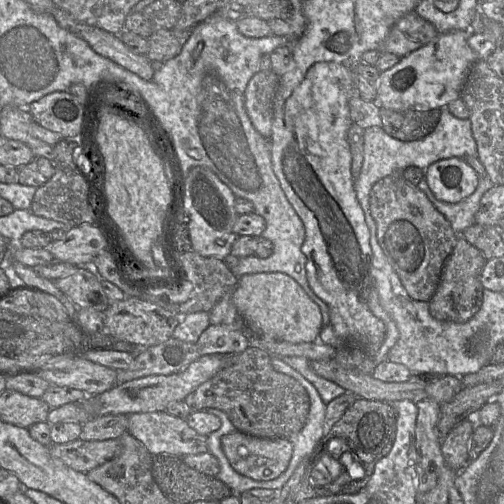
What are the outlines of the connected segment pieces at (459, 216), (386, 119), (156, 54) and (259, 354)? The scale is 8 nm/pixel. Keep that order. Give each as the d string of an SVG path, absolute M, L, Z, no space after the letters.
M486 175L479 180L477 188L470 196L458 203L446 203L439 201L434 196L425 179L422 179L417 185L435 208L446 217L458 236L462 236L465 229L475 224L475 216L479 210L481 198L493 186L493 182Z
M380 109L381 128L401 141L415 141L430 134L440 121L440 109Z
M156 28L148 38L149 50L147 58L150 61L166 62L177 56L191 35L192 30L175 30Z
M251 346L236 355L225 356L224 367L215 376L188 394L184 402L190 412L206 408L222 410L236 431L259 438L288 439L304 427L310 409L310 399L306 390L292 377L275 371L271 365L271 357L266 351Z

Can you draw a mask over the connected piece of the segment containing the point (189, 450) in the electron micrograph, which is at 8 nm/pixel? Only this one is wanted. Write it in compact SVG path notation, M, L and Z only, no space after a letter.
M165 411L128 414L128 432L139 440L151 455L185 456L208 452L207 436L197 433L184 419Z

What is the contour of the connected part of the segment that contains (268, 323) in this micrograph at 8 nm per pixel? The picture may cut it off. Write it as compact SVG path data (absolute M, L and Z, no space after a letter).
M280 273L246 274L238 278L232 301L247 328L258 335L289 343L313 343L324 327L319 307L290 276Z

